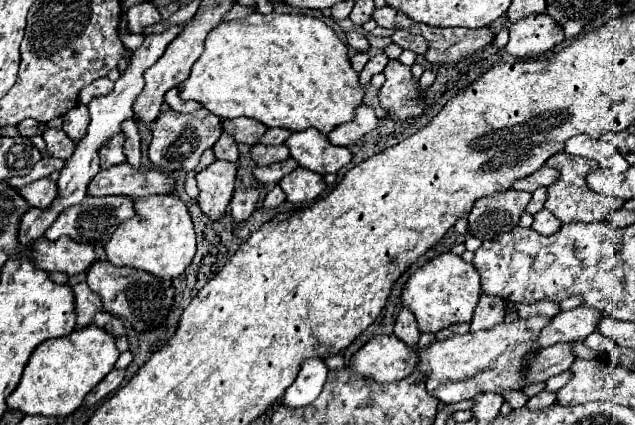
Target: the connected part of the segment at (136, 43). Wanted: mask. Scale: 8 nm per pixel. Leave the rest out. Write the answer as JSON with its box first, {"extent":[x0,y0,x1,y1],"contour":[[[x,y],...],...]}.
{"extent":[119,18,144,50],"contour":[[[124,18],[119,24],[119,36],[124,44],[125,48],[135,50],[141,46],[144,41],[144,37],[141,34],[128,34],[127,31],[127,20]]]}

